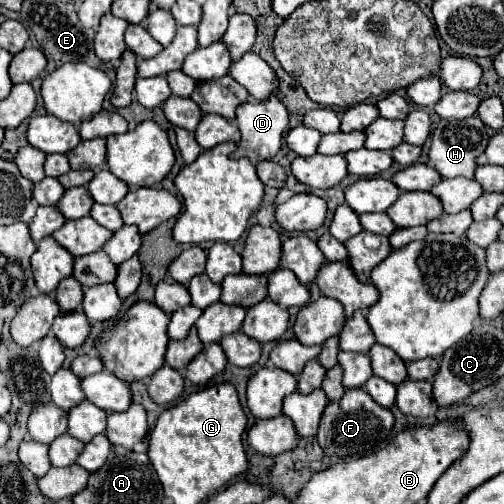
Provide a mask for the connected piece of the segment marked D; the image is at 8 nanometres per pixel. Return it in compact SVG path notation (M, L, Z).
M270 96L264 102L240 104L236 122L242 132L242 154L252 164L258 164L274 158L282 148L282 136L288 130L288 110L276 96Z

